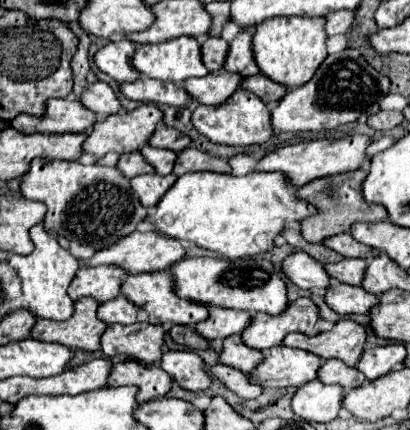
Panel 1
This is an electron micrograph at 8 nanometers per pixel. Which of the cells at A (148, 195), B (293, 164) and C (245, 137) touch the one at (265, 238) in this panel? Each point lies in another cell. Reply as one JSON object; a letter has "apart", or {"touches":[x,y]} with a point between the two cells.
{"A":{"touches":[163,195]},"B":{"touches":[276,171]},"C":"apart"}

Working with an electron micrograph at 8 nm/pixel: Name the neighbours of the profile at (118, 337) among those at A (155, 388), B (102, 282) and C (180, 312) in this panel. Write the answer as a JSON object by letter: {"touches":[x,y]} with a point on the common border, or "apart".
{"A":{"touches":[140,362]},"B":"apart","C":{"touches":[156,324]}}

